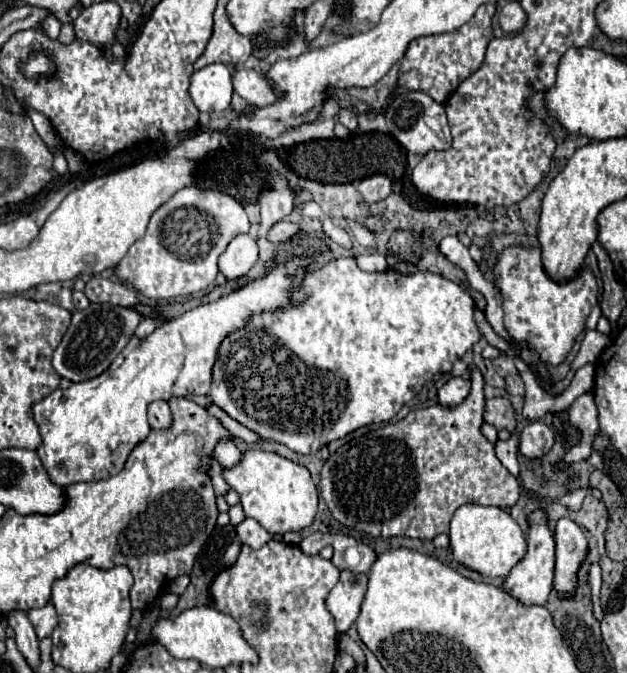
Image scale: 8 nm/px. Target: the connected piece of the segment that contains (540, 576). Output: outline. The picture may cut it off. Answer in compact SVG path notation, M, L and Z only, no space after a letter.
M545 513L529 515L529 533L527 533L527 553L505 577L505 591L523 605L545 605L553 589L553 571L555 571L555 539L549 527Z

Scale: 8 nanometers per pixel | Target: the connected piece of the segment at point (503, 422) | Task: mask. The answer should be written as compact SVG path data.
M505 397L487 399L487 403L485 403L485 421L495 425L497 429L513 431L515 429L515 413L513 413L513 407L511 407L509 399L505 399Z

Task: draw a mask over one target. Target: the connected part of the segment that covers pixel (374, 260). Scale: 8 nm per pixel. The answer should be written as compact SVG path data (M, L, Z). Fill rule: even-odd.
M367 253L365 255L356 255L356 263L358 267L366 272L382 272L387 269L386 257L379 253Z

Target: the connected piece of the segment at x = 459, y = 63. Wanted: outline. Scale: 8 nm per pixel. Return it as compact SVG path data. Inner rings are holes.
M485 3L457 31L419 37L411 41L405 53L405 61L399 67L399 85L409 91L423 91L433 101L445 103L449 95L455 91L455 87L459 87L459 83L463 83L467 75L473 75L483 65L485 49L493 39L493 27L491 27L493 15L495 15L495 3Z

